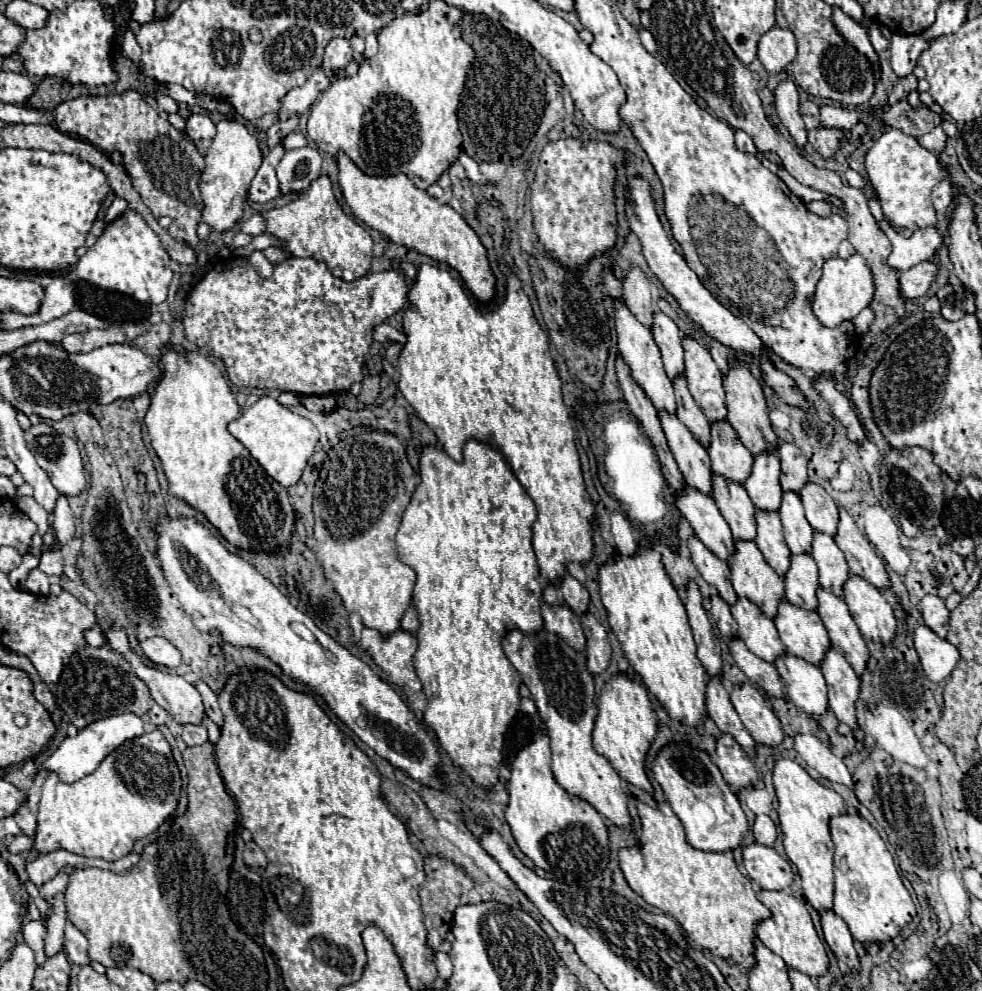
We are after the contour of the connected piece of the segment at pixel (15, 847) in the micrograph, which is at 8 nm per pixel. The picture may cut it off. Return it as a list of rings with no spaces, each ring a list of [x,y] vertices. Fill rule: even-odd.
[[[21,835],[21,837],[15,837],[15,839],[7,845],[7,851],[9,851],[9,853],[23,853],[23,851],[29,851],[31,845],[33,845],[33,837]]]

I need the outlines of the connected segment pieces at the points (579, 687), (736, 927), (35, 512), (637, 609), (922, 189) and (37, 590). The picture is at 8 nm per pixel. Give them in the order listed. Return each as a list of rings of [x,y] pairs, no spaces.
[[[541,629],[535,635],[523,635],[511,631],[503,639],[503,649],[513,667],[519,671],[523,683],[531,691],[531,699],[537,705],[539,717],[547,727],[553,751],[553,777],[571,795],[581,797],[607,819],[609,825],[629,827],[631,817],[627,811],[627,797],[621,777],[609,765],[609,761],[595,753],[591,743],[591,731],[597,717],[593,675],[587,671],[587,659],[583,653],[571,649],[561,637]]]
[[[637,803],[637,811],[641,817],[641,839],[639,847],[631,849],[621,849],[619,851],[619,863],[621,871],[629,883],[629,887],[641,895],[649,905],[659,907],[663,913],[671,915],[675,921],[681,923],[685,929],[687,937],[693,939],[699,947],[709,949],[713,955],[727,959],[731,957],[737,965],[743,969],[753,969],[755,967],[755,929],[761,921],[769,919],[769,909],[757,899],[755,891],[751,889],[751,879],[745,877],[735,861],[733,853],[707,853],[693,849],[685,841],[685,829],[681,821],[675,815],[663,815],[659,809],[649,807],[645,803]]]
[[[15,497],[13,501],[15,501],[15,505],[21,511],[25,511],[37,523],[39,535],[45,535],[45,531],[49,529],[49,515],[47,515],[47,511],[33,497]]]
[[[639,549],[633,557],[619,555],[599,569],[599,585],[609,625],[647,691],[657,697],[673,721],[689,727],[703,725],[707,673],[695,655],[685,605],[663,569],[661,555],[653,549]]]
[[[899,129],[885,131],[869,149],[865,157],[867,177],[877,191],[877,199],[885,217],[893,227],[907,227],[911,231],[921,227],[933,227],[937,223],[937,213],[931,203],[931,191],[943,177],[939,159],[921,147],[917,139],[905,135]]]
[[[33,569],[27,577],[27,591],[33,593],[33,595],[39,595],[39,597],[45,597],[49,595],[49,577],[45,573],[41,573],[39,569]]]

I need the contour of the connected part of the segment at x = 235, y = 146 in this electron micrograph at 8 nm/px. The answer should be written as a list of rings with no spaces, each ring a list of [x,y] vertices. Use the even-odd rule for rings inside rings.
[[[223,119],[217,125],[217,135],[205,155],[205,161],[207,161],[207,167],[199,181],[201,199],[205,205],[201,213],[201,221],[207,223],[213,231],[225,233],[233,229],[243,217],[247,189],[261,165],[261,149],[255,135],[251,135],[243,123]]]

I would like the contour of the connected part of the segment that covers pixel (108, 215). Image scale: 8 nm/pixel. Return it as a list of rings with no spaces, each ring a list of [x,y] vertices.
[[[113,199],[113,203],[109,205],[109,209],[105,211],[105,217],[103,217],[105,223],[111,223],[113,219],[117,219],[125,209],[127,209],[127,203],[123,199]]]

